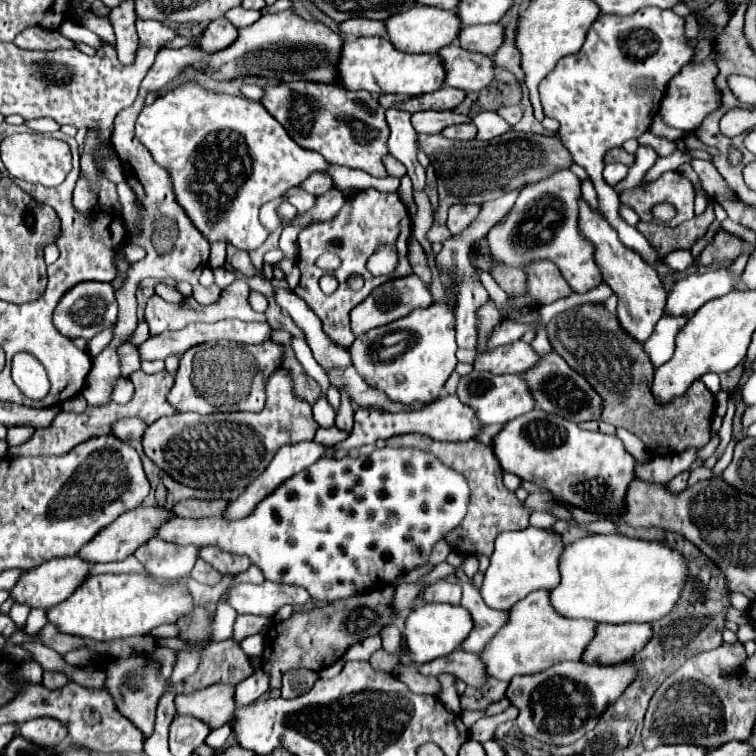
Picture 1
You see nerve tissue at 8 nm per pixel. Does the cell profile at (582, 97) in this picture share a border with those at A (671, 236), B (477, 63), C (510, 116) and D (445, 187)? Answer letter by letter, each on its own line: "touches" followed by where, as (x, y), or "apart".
A: touches (648, 242)
B: apart
C: apart
D: touches (565, 147)

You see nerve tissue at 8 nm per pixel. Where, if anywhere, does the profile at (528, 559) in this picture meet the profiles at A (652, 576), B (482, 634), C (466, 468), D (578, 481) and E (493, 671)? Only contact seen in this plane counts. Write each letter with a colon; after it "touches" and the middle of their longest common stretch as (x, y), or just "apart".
A: touches (557, 567)
B: touches (489, 606)
C: touches (505, 531)
D: apart
E: touches (525, 596)

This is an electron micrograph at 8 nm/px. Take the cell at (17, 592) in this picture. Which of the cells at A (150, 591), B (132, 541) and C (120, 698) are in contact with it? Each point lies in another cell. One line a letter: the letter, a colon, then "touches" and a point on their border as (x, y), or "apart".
A: touches (67, 596)
B: touches (83, 559)
C: apart

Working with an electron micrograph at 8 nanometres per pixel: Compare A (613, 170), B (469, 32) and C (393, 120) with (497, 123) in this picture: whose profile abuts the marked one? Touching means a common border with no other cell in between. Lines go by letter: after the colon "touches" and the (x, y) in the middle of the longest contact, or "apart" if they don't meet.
A: apart
B: apart
C: apart

